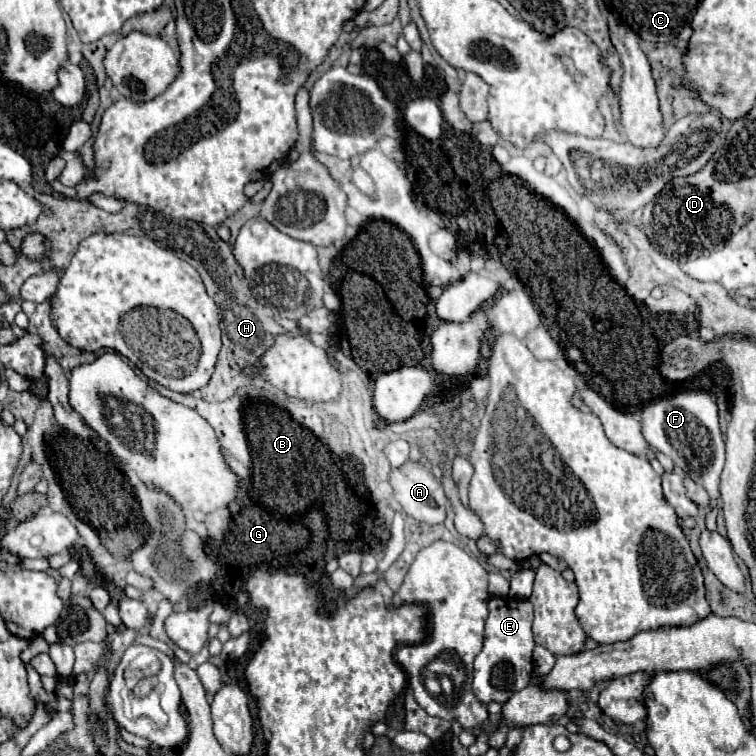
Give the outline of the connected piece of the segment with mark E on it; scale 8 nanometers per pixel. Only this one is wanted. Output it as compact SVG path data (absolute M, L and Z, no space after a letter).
M492 597L488 603L490 615L486 621L484 649L474 659L474 695L482 703L506 703L510 695L522 691L532 679L532 619L534 609L530 601L520 601L512 597Z

